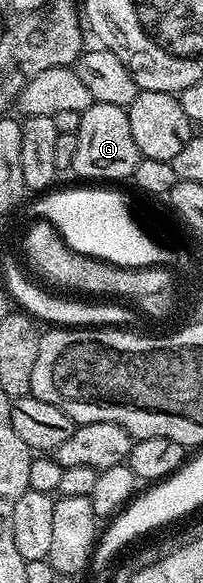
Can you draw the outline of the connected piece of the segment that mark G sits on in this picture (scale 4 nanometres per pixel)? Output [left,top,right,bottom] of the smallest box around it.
[70,102,141,179]

